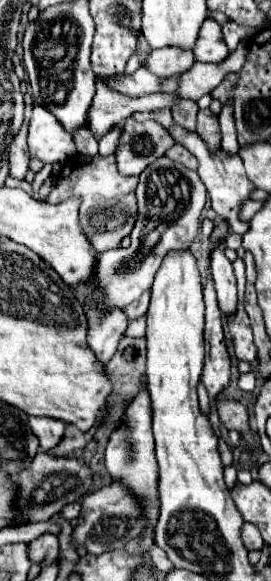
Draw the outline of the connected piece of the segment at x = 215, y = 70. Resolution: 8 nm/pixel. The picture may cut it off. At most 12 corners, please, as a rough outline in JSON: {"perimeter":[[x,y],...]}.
{"perimeter":[[246,41],[220,65],[194,63],[176,93],[198,101],[246,61]]}

